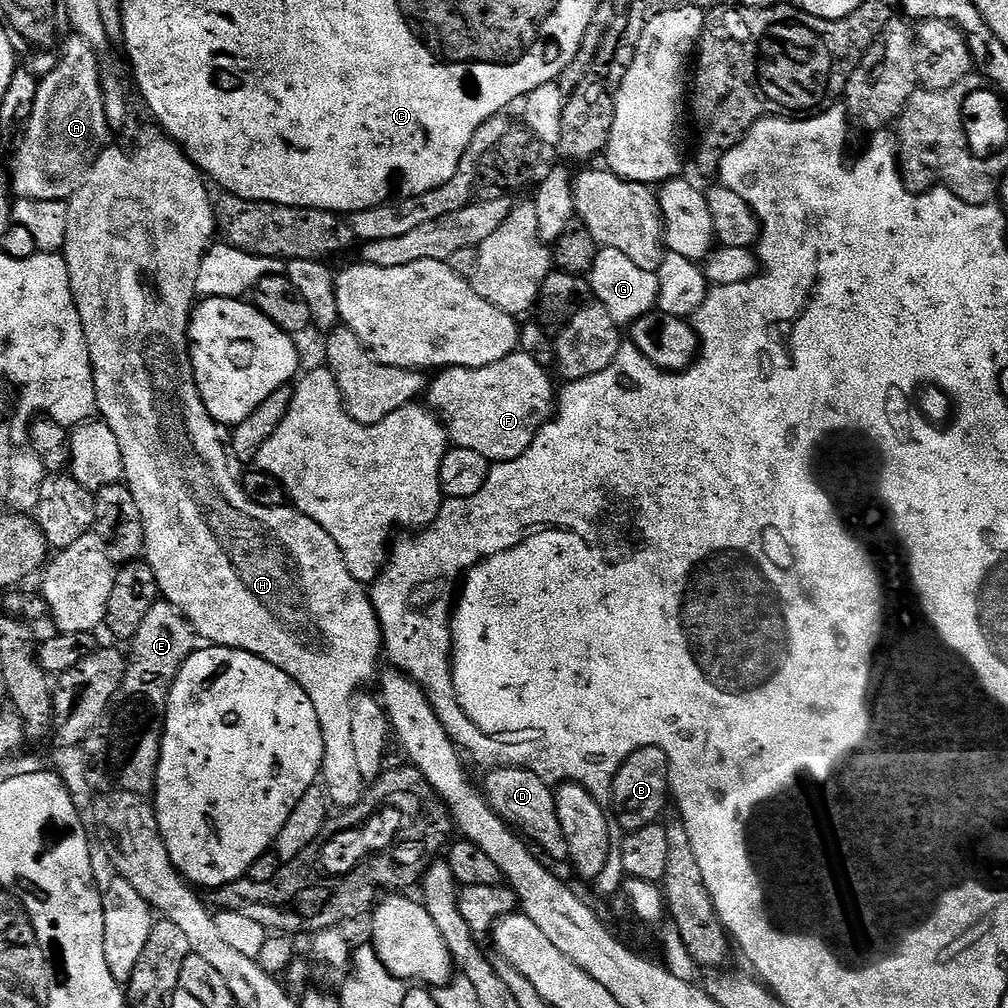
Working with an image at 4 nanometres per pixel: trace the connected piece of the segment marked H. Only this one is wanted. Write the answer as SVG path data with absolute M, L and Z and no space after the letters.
M159 134L160 136L144 136L132 149L128 148L112 148L112 146L105 147L104 151L97 155L92 162L92 169L88 172L88 177L82 182L82 186L68 201L68 209L70 210L70 223L66 225L66 242L64 243L63 258L66 266L70 270L70 290L74 294L74 302L78 306L78 314L82 318L82 330L86 334L86 346L90 350L90 362L92 363L92 373L94 374L94 394L96 395L96 411L99 419L106 426L110 426L110 430L114 430L114 438L118 438L118 446L122 450L122 466L124 467L123 483L128 485L130 494L134 494L134 503L138 506L138 514L142 514L142 530L144 531L144 554L143 559L150 566L150 570L154 570L154 578L160 587L160 595L177 608L180 613L188 620L192 626L193 632L201 641L207 642L209 645L218 648L241 648L250 654L254 654L258 658L262 658L266 662L270 662L274 666L278 666L278 670L282 670L286 674L290 674L290 678L294 678L294 682L298 682L298 686L302 686L302 690L306 690L306 694L310 698L310 702L314 702L314 714L318 714L318 726L322 730L322 746L324 747L324 757L322 758L322 766L320 767L322 773L322 787L328 794L329 801L333 805L337 804L337 809L343 810L351 808L352 805L362 799L366 791L366 782L362 778L362 774L358 770L358 757L354 755L354 726L352 725L352 702L356 699L358 693L364 688L372 679L375 681L381 675L382 667L380 668L380 656L382 660L382 653L385 651L384 647L384 631L380 628L380 618L372 605L371 595L366 591L365 585L359 584L354 578L354 574L350 574L350 566L346 566L346 558L342 558L342 550L338 550L338 542L334 542L334 538L330 538L330 534L326 534L326 530L322 530L322 526L318 526L318 522L314 522L314 518L310 518L306 514L299 512L297 508L285 506L283 508L267 508L266 506L258 506L254 502L250 502L250 498L243 490L241 481L232 477L232 472L228 469L228 460L230 461L230 452L224 444L220 441L220 432L222 432L221 425L217 424L212 416L206 410L206 406L202 402L202 398L198 394L198 386L194 378L194 370L192 369L192 356L188 353L188 321L192 318L192 310L197 303L198 297L196 295L196 287L198 286L198 266L202 266L202 258L208 252L210 245L213 243L214 237L217 235L218 229L216 227L216 209L214 207L214 196L208 193L209 185L206 183L205 177L202 175L199 168L196 167L195 162L189 158L188 153L180 147L174 140L169 140L167 135Z

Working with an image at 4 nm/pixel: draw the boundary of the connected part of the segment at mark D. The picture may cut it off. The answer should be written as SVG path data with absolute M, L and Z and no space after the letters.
M494 768L487 775L484 784L482 783L482 791L492 809L517 832L527 837L549 861L567 861L566 834L562 830L562 822L559 821L556 809L556 793L550 787L549 781L538 778L538 774L525 768Z

